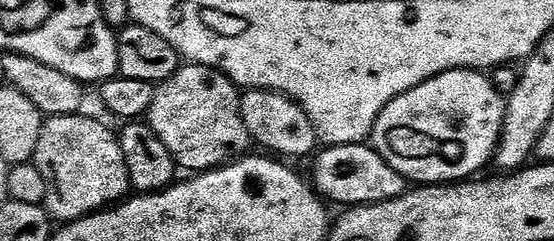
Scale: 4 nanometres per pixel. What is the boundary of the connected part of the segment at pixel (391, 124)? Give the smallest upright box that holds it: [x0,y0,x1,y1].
[372,69,506,185]

